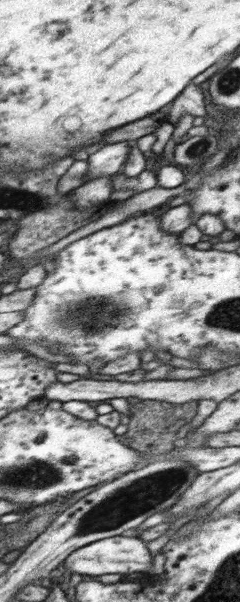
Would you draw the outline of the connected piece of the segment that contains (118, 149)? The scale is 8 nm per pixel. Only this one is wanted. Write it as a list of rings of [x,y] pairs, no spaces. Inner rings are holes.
[[[131,141],[116,142],[100,147],[88,157],[89,167],[84,178],[90,180],[96,179],[96,177],[117,174],[126,162],[130,148],[132,148]]]

